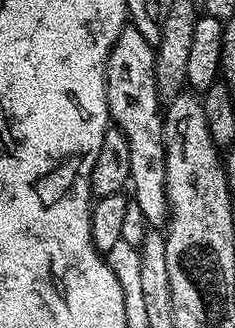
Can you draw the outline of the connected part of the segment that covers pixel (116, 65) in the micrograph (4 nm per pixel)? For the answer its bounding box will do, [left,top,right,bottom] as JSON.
[107,27,170,231]

